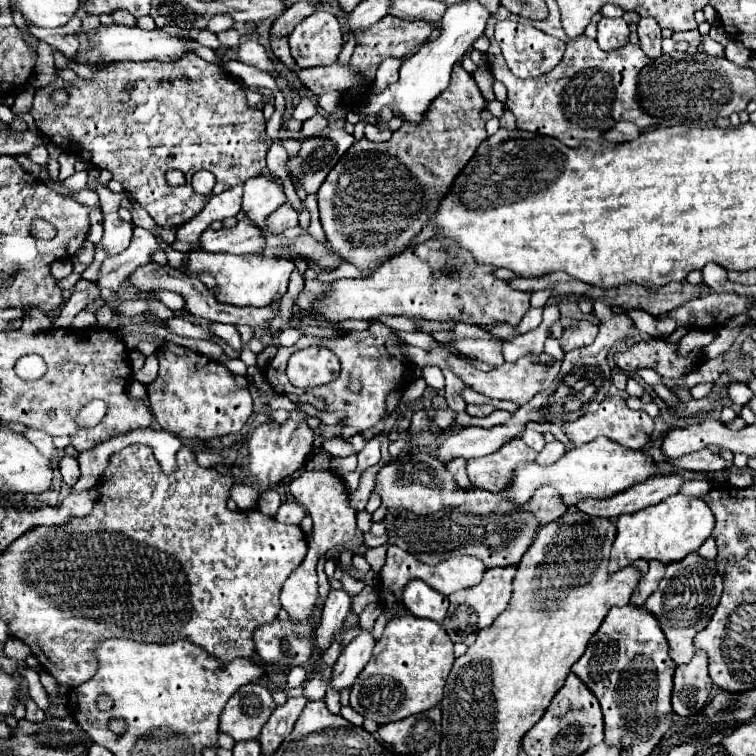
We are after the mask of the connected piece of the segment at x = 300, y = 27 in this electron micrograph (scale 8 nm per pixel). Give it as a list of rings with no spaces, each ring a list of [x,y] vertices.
[[[322,9],[298,23],[288,37],[288,43],[300,69],[332,65],[344,47],[338,19]]]

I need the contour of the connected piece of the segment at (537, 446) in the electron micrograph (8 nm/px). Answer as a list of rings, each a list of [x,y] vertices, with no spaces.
[[[526,429],[526,431],[522,433],[522,441],[524,441],[530,449],[534,449],[536,453],[540,453],[542,447],[544,447],[544,437],[542,437],[540,433],[532,431],[532,429]]]

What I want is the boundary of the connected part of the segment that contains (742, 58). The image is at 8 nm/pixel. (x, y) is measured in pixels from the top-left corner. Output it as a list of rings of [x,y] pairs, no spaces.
[[[730,41],[726,45],[726,59],[734,61],[736,65],[746,65],[750,59],[750,51],[746,47],[742,47],[738,41]]]

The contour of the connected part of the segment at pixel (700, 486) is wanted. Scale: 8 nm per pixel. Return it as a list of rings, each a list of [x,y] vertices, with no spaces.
[[[690,480],[686,481],[680,493],[688,496],[705,495],[710,490],[710,484],[706,480]]]

